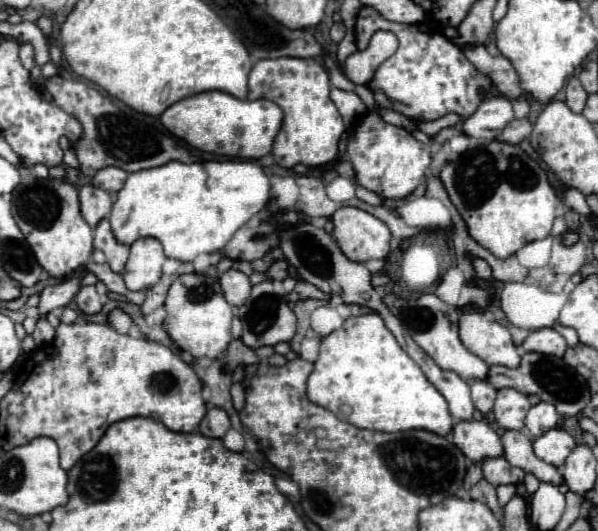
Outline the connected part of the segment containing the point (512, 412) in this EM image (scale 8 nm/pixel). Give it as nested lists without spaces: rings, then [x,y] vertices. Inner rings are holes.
[[[501,388],[495,400],[495,420],[503,430],[521,430],[525,426],[527,410],[531,408],[525,394],[513,388]]]

